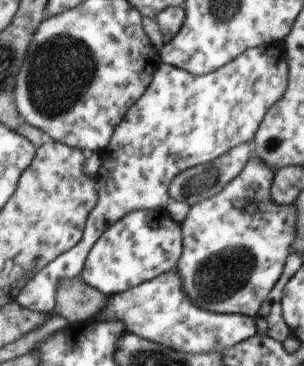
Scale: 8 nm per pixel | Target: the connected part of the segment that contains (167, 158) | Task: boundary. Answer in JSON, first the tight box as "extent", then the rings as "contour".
{"extent":[16,43,288,313],"contour":[[[281,43],[262,44],[255,48],[248,48],[230,63],[203,76],[195,76],[186,70],[161,64],[154,72],[148,91],[129,109],[128,115],[124,116],[121,123],[117,125],[108,147],[98,153],[102,160],[101,169],[96,175],[100,199],[97,201],[98,205],[89,213],[85,225],[86,237],[81,237],[78,243],[69,249],[70,253],[64,252],[56,260],[46,264],[46,267],[21,289],[16,297],[17,302],[34,312],[52,313],[56,307],[57,287],[60,287],[62,281],[80,277],[88,252],[106,229],[130,212],[166,209],[168,199],[170,199],[170,182],[180,172],[210,163],[233,147],[252,144],[264,116],[274,103],[282,99],[288,85],[288,72],[287,57],[284,45]]]}

